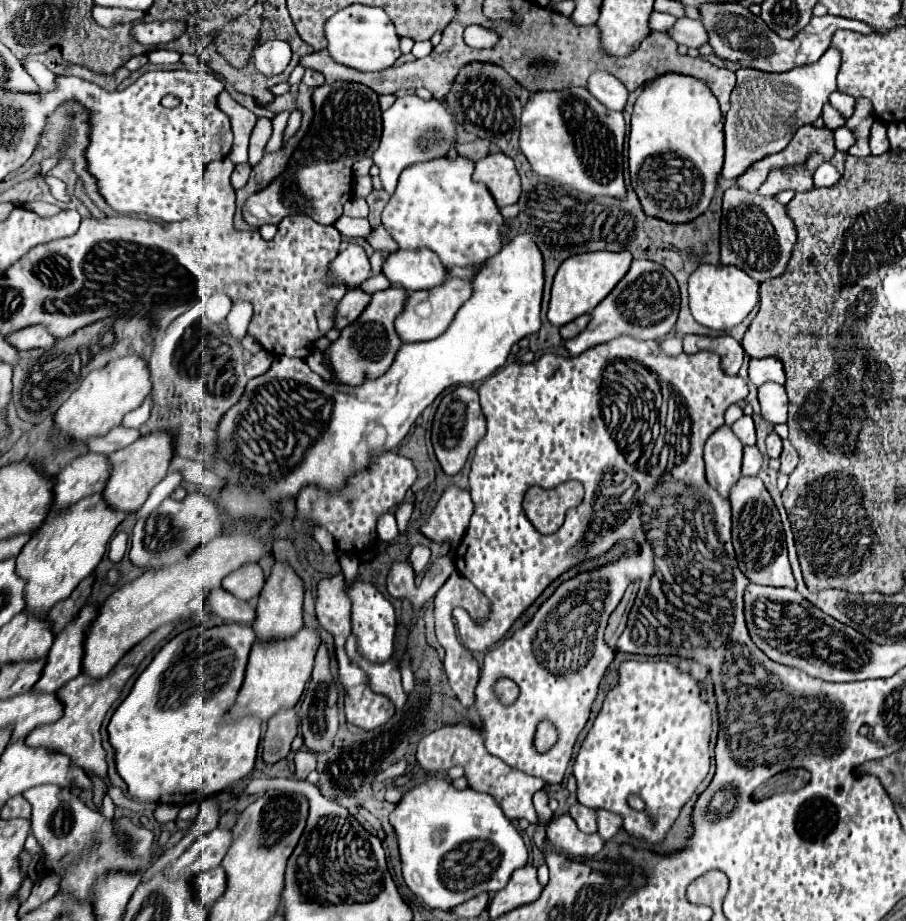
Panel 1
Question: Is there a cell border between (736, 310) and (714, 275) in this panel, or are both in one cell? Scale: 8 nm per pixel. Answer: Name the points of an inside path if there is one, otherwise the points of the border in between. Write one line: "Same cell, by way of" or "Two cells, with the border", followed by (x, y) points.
Same cell, by way of (723, 295)

